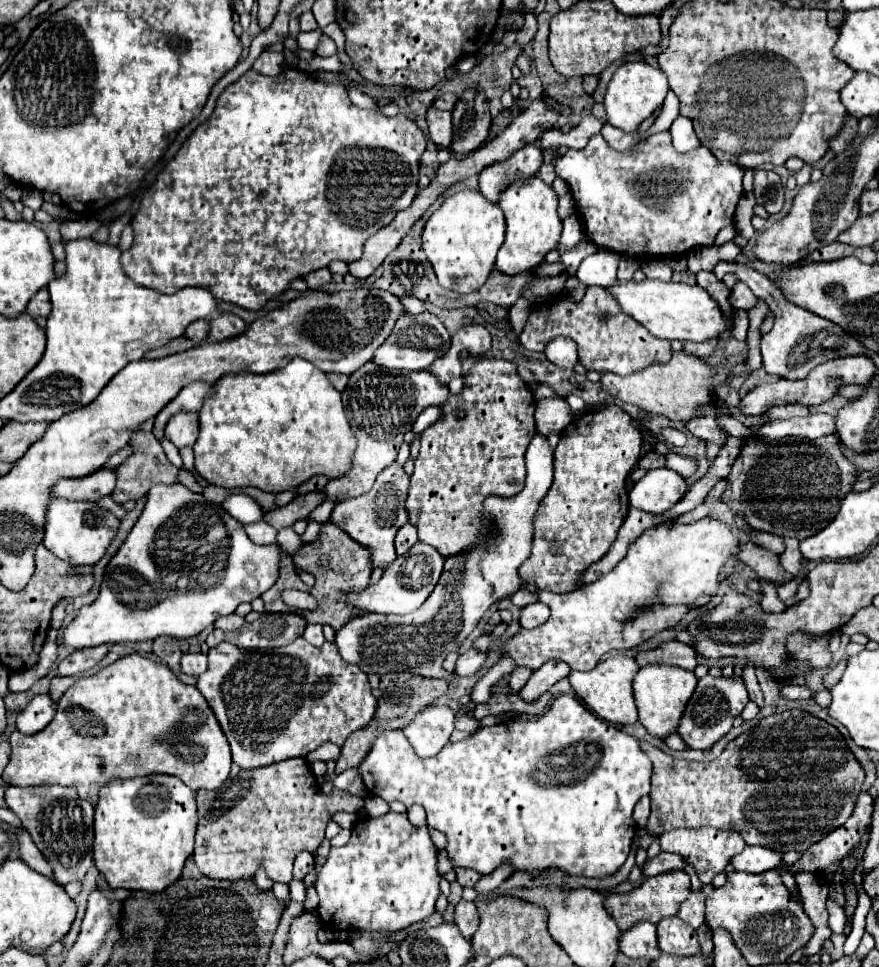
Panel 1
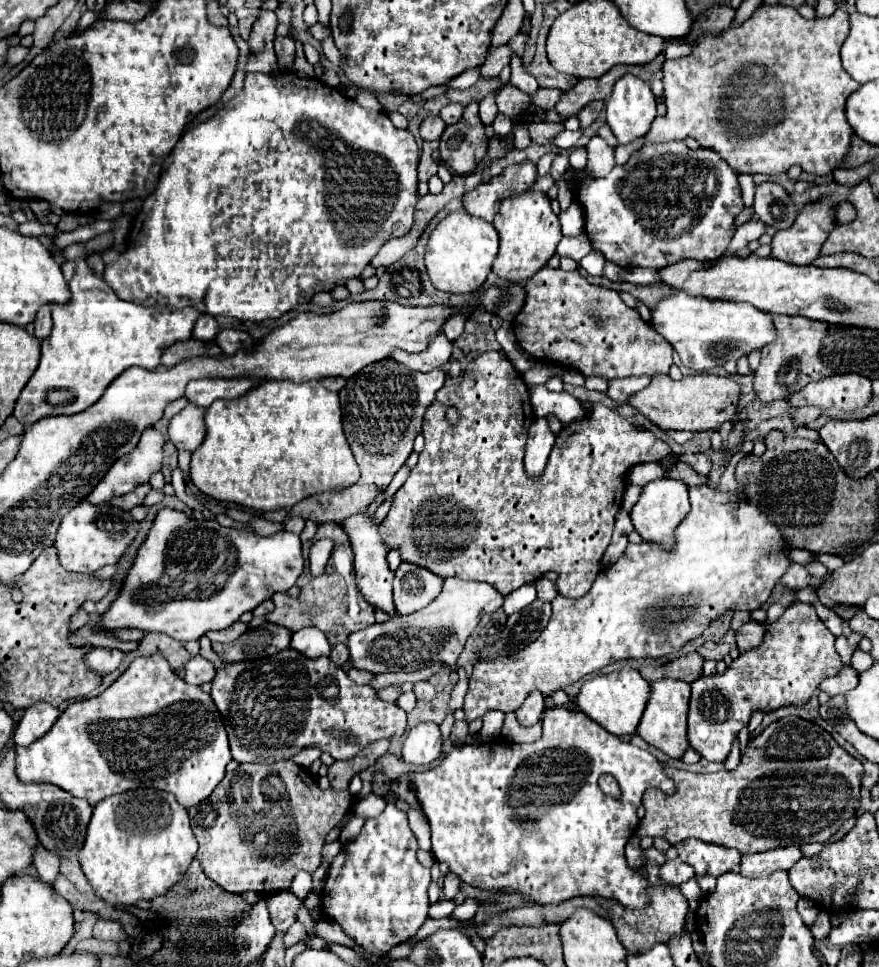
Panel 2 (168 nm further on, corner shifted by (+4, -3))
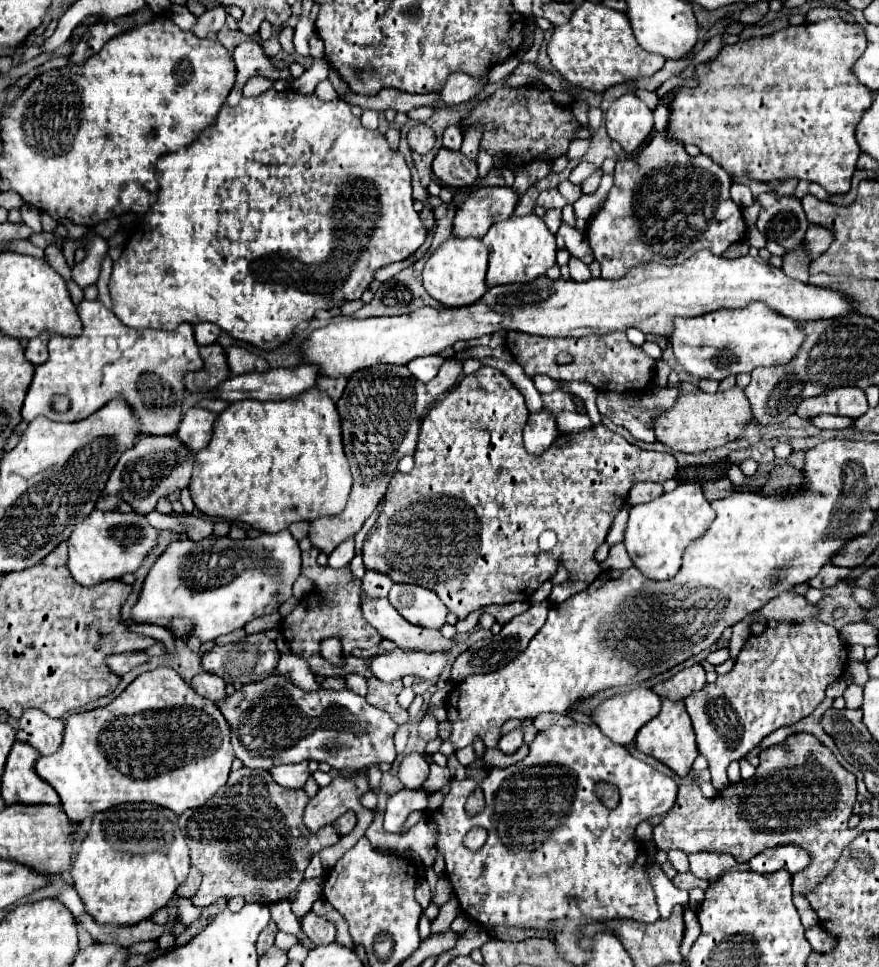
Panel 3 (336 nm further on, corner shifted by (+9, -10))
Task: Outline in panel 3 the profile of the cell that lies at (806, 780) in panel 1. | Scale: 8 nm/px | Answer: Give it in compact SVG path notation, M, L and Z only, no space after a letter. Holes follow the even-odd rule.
M797 733L789 737L785 743L775 745L759 755L759 767L753 779L739 781L735 785L729 785L727 789L719 791L715 799L705 799L701 795L699 785L681 785L679 797L673 805L673 809L665 815L663 823L653 829L653 839L659 849L671 851L681 849L685 853L697 853L697 851L719 851L719 853L731 853L737 863L751 861L757 853L769 847L779 845L799 845L811 853L811 865L792 877L793 903L801 915L801 923L805 927L811 927L817 923L815 911L809 907L805 893L815 889L819 881L823 881L829 871L833 871L843 847L849 845L851 839L855 839L861 831L859 827L849 829L847 821L853 813L855 805L855 775L849 773L839 765L835 755L811 733Z

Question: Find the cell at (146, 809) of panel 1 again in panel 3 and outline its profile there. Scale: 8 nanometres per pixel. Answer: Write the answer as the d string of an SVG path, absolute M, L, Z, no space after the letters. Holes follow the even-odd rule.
M127 803L115 805L93 817L91 829L73 859L71 875L87 913L97 923L131 925L151 919L161 907L165 907L175 897L177 887L187 879L189 867L189 847L179 831L177 815L151 803Z

